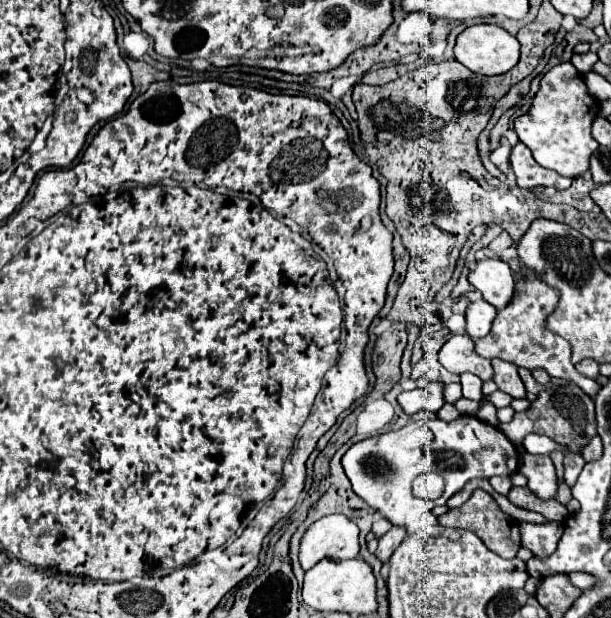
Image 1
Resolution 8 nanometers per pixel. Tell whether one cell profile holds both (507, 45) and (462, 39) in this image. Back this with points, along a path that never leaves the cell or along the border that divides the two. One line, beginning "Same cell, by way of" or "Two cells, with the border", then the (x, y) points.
Same cell, by way of (485, 49)

